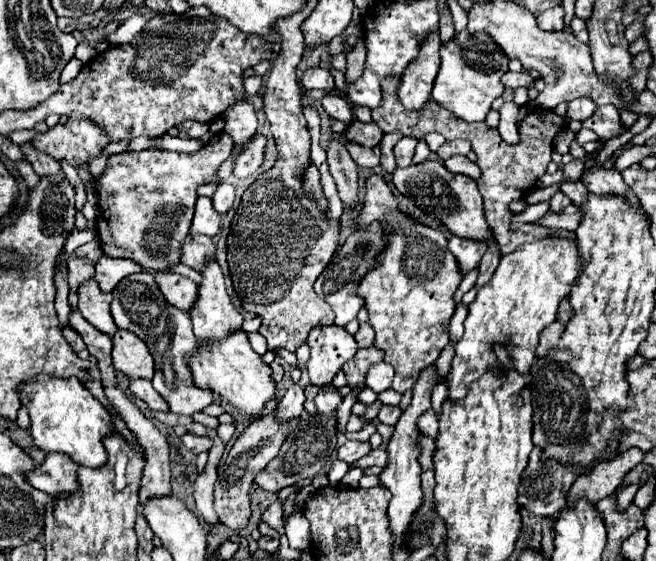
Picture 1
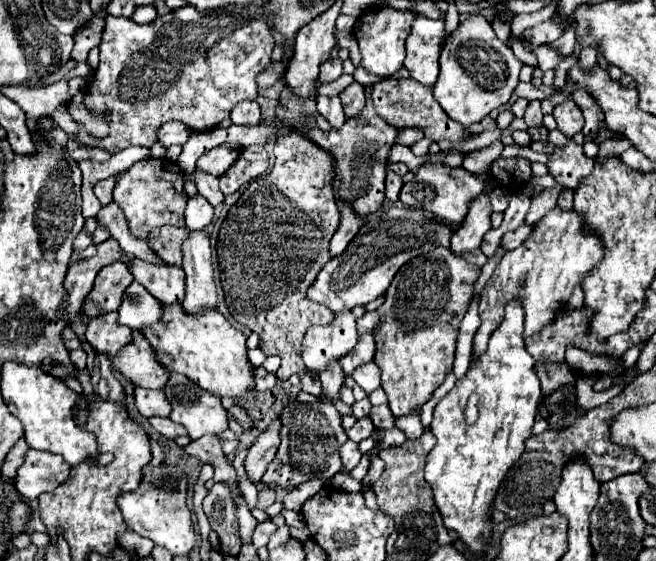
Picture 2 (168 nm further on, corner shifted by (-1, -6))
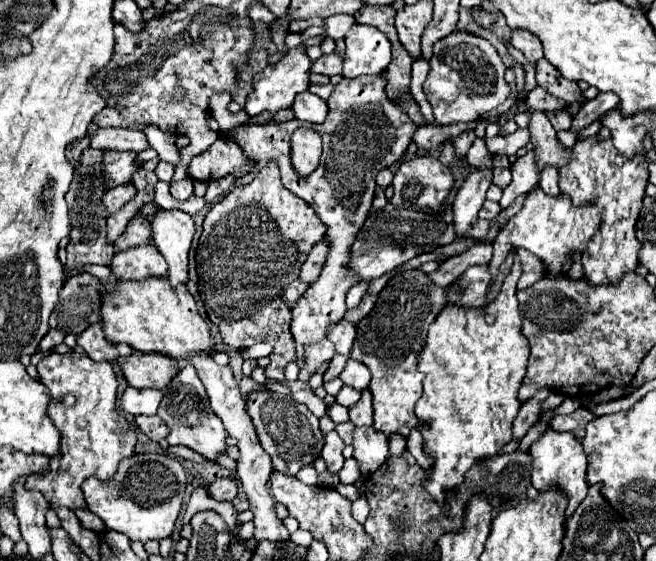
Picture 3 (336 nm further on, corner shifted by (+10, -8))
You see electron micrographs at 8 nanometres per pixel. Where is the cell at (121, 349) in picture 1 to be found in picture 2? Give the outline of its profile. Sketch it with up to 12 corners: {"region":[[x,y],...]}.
{"region":[[146,338],[128,342],[114,368],[142,388],[164,388],[168,370]]}

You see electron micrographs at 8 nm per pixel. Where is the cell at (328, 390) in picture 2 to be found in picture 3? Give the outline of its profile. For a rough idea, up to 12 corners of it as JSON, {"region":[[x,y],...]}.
{"region":[[327,338],[305,346],[307,364],[299,378],[309,380],[335,348]]}

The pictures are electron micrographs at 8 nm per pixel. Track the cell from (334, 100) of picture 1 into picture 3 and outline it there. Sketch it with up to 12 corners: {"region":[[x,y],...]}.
{"region":[[311,92],[297,94],[297,120],[323,122],[327,104]]}

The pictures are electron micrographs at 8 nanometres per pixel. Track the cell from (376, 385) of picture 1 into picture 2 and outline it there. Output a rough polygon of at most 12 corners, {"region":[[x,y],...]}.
{"region":[[375,362],[356,368],[352,378],[367,395],[381,387]]}

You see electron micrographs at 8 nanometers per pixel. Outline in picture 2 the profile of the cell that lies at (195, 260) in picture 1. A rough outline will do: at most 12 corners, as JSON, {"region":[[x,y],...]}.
{"region":[[186,228],[152,232],[152,250],[168,264],[182,266]]}

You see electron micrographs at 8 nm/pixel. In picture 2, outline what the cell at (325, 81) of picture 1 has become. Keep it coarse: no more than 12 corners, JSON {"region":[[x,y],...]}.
{"region":[[340,58],[320,66],[318,80],[334,82],[342,74]]}

